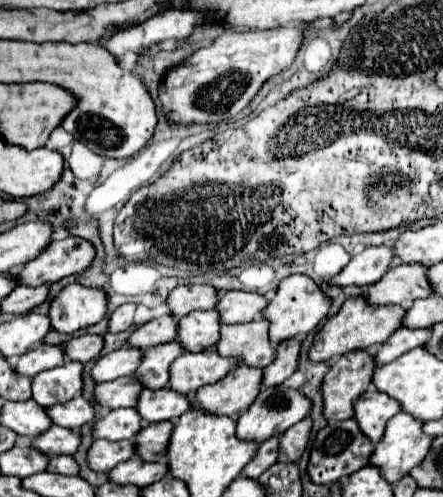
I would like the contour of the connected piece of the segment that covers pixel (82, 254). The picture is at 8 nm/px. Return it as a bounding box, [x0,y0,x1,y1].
[17,237,95,285]

